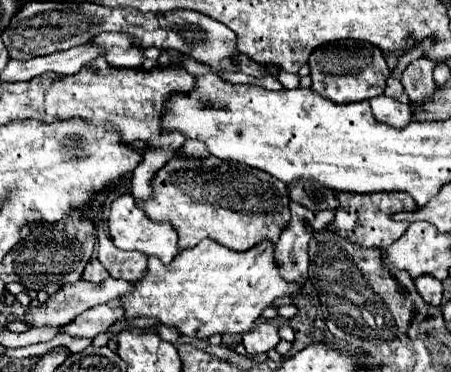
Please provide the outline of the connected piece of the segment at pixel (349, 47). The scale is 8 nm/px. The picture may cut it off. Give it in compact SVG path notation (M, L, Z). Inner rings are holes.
M339 40L315 48L309 56L309 68L313 80L311 90L339 104L371 100L373 96L383 94L385 80L391 76L383 52L373 44L357 40Z

